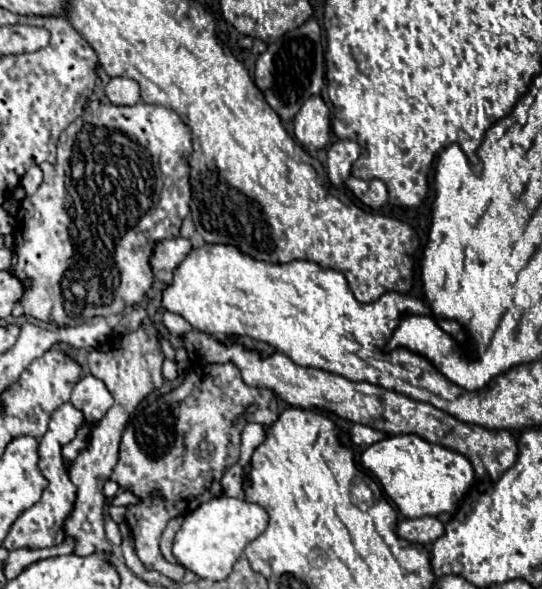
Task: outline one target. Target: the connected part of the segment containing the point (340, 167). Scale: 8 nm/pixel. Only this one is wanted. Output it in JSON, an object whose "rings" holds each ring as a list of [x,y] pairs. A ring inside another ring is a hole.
{"rings":[[[337,140],[327,150],[327,176],[331,184],[341,186],[349,174],[353,162],[359,158],[359,144],[351,140]]]}

